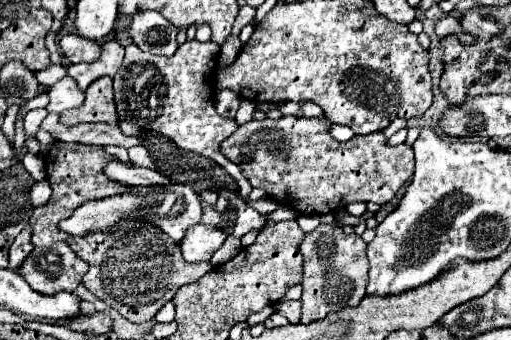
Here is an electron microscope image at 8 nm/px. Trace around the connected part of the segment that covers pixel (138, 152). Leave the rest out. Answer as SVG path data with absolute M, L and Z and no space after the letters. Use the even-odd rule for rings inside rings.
M135 146L135 148L129 148L129 160L133 162L133 164L137 164L137 166L145 166L145 168L155 168L155 164L153 164L153 160L151 160L151 156L149 156L149 152L141 146Z

